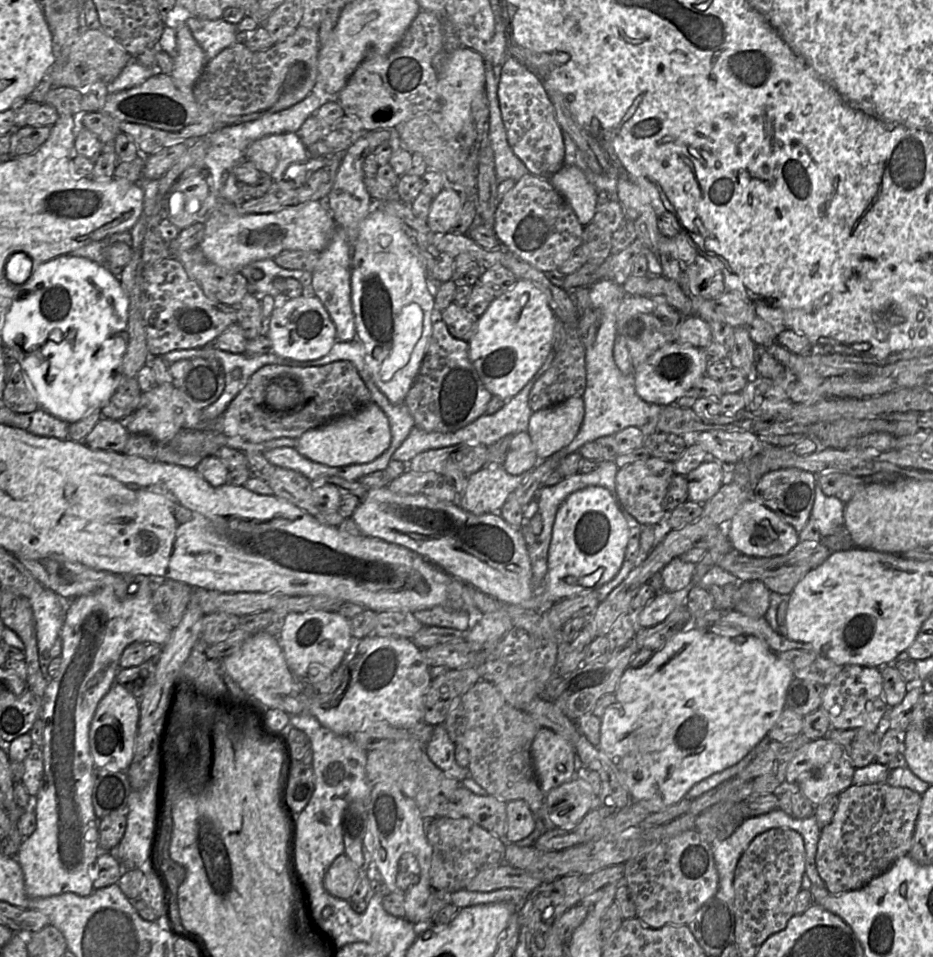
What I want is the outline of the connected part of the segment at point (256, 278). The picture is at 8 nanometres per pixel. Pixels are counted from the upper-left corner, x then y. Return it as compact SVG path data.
M264 259L250 263L242 270L243 275L253 285L253 291L260 296L271 295L276 299L276 307L288 300L274 286L278 277L295 278L303 286L304 296L314 296L312 286L312 273L302 270L291 270L279 266L274 259Z

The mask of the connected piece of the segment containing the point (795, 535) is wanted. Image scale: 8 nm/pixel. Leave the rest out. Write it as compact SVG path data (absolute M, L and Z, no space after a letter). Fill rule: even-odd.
M753 497L745 501L726 526L732 548L750 557L772 558L790 552L800 541L799 533Z

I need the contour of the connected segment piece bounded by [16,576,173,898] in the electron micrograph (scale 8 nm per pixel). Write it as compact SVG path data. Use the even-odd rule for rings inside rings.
M148 576L148 578L150 580L136 581L137 589L134 594L129 594L126 597L118 597L114 594L113 589L101 589L98 592L94 592L93 594L80 596L72 600L66 611L63 627L61 630L61 640L62 640L62 651L60 654L61 665L58 669L57 676L54 677L48 683L48 686L46 688L43 697L42 710L40 713L40 718L42 718L45 721L44 744L42 747L43 759L44 759L44 776L41 783L41 788L38 794L36 795L37 826L35 831L28 838L25 838L23 840L16 855L16 859L20 864L24 874L25 892L27 896L30 898L45 898L67 892L72 892L79 896L86 897L91 895L95 890L93 886L93 875L95 874L95 861L98 855L100 854L100 852L109 852L109 851L101 851L101 848L99 847L99 830L98 830L99 819L95 814L94 806L92 802L92 791L94 785L93 770L95 766L89 744L90 724L99 702L108 693L112 685L115 683L116 674L120 669L119 660L126 647L134 642L145 642L145 643L155 642L158 643L159 645L164 646L168 642L171 632L173 630L173 628L170 628L168 625L162 622L159 616L157 615L154 608L153 590L152 590L152 583L160 583L161 581L166 581L171 579L164 579L158 576Z

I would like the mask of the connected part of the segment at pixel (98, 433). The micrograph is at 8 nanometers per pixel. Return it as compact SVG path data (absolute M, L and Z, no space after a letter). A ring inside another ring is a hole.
M103 418L86 436L84 443L95 450L122 452L130 432L121 421Z

